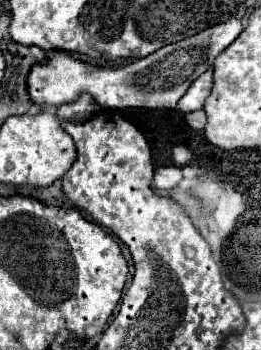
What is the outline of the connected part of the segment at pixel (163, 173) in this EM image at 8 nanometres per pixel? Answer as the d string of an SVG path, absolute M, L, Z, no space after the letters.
M176 165L160 167L160 169L154 173L152 187L156 187L156 189L172 189L172 187L178 185L180 179L182 179L182 169L180 169L180 167L176 167Z

